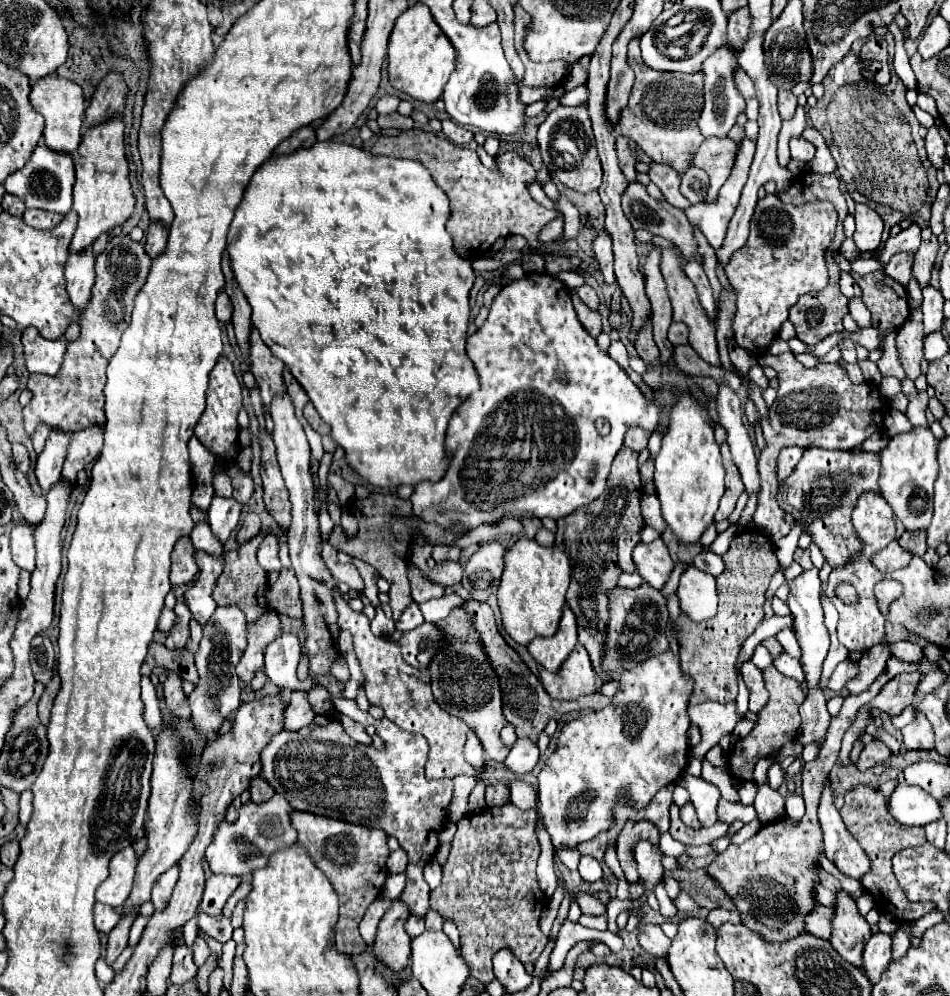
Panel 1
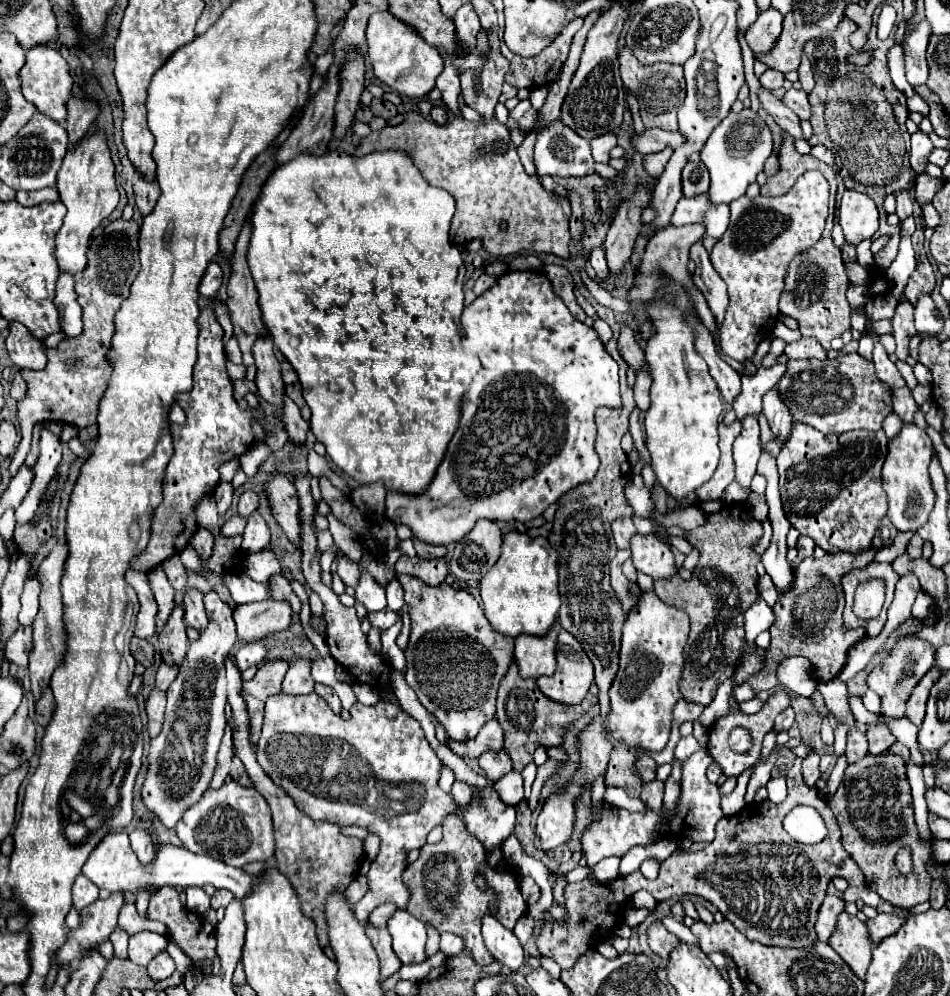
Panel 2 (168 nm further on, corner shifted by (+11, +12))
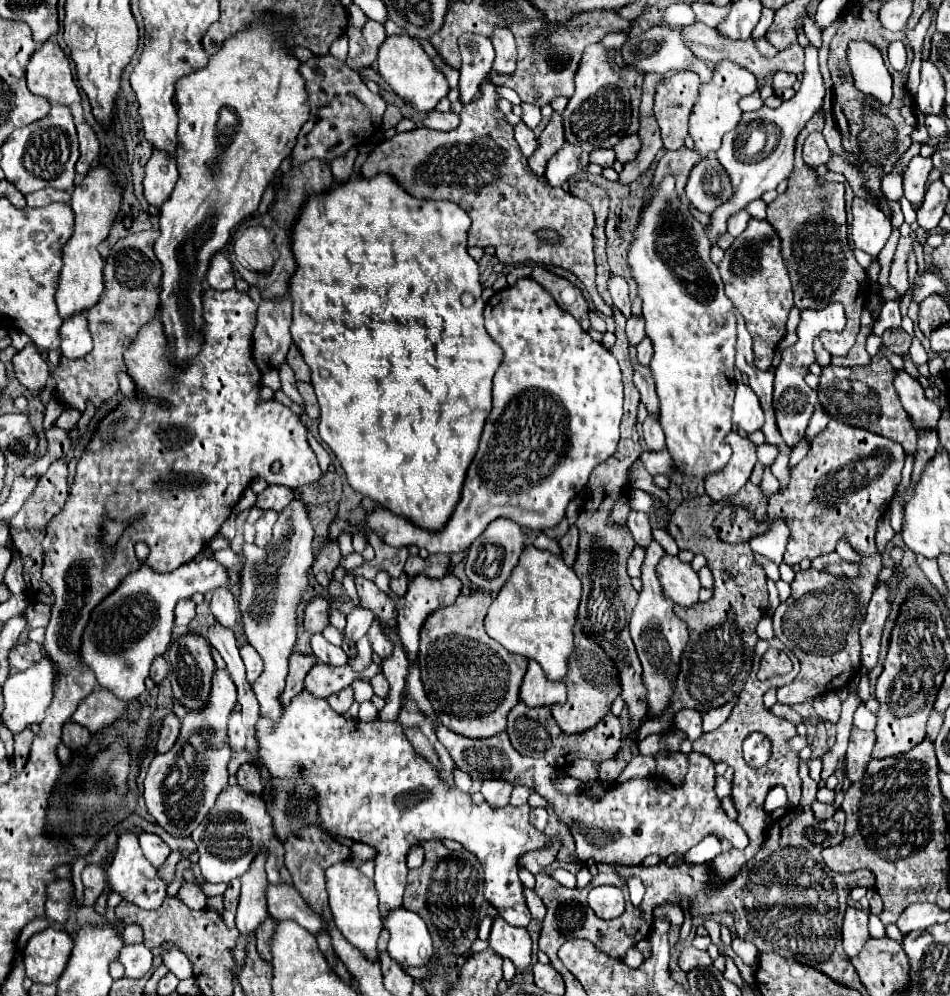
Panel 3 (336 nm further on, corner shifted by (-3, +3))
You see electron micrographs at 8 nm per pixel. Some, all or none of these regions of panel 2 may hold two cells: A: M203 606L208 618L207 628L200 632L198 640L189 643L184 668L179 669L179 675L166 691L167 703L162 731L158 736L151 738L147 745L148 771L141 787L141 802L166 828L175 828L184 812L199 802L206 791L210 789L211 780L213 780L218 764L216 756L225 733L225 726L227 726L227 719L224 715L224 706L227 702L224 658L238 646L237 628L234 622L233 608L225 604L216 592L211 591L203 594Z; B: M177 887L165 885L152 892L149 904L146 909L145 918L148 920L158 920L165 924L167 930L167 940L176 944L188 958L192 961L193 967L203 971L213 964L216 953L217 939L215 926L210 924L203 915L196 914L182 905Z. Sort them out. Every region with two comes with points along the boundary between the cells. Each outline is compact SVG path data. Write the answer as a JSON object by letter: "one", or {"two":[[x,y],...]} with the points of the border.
{"A":"one","B":"one"}

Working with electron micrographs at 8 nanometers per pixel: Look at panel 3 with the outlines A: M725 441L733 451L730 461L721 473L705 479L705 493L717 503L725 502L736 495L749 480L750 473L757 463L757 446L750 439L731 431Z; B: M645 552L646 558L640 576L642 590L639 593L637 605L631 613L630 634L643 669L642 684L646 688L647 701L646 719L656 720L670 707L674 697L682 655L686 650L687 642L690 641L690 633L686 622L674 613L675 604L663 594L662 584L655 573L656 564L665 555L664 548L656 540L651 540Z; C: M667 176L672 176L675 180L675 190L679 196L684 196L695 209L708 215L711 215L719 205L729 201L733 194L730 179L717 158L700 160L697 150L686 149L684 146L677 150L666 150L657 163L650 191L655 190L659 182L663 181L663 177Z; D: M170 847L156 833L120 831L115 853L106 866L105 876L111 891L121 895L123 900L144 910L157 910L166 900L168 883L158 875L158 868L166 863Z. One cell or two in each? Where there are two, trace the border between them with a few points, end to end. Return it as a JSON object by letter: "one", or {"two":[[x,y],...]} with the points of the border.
{"A":"one","B":"one","C":{"two":[[701,160],[689,171],[685,182],[684,195]]},"D":{"two":[[139,834],[138,843],[143,856],[157,868]]}}

